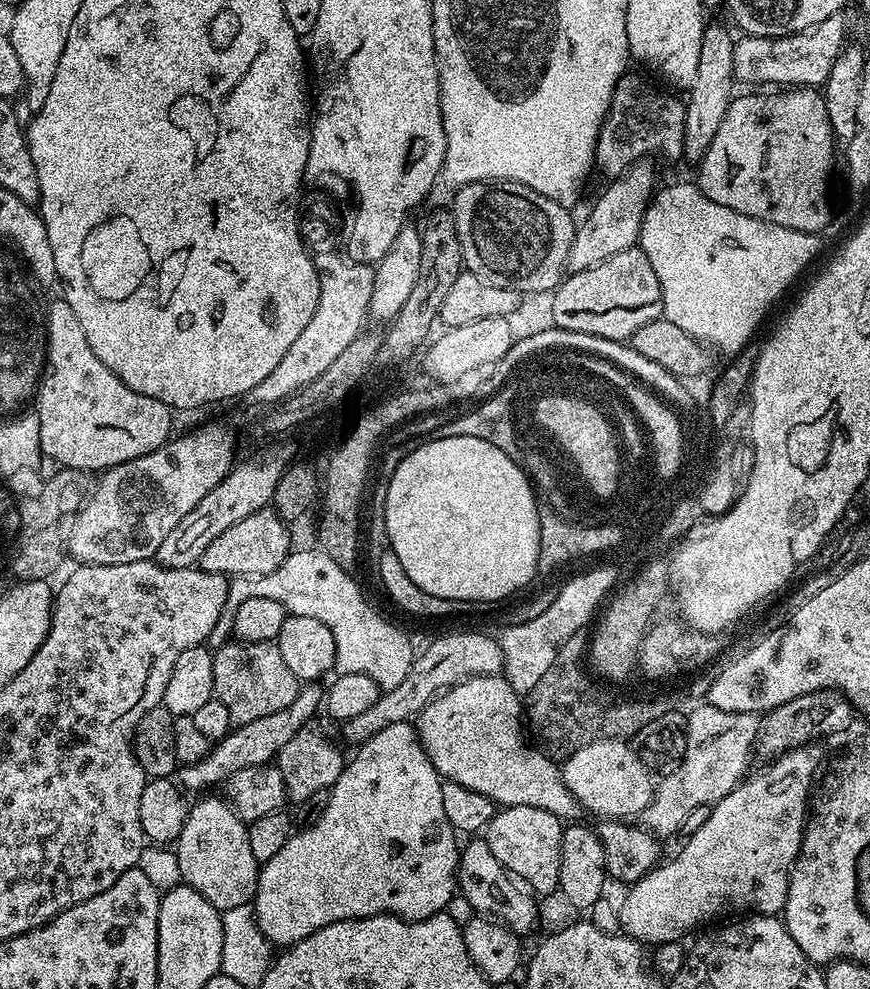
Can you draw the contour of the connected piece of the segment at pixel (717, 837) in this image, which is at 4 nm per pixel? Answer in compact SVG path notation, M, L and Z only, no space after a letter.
M815 743L803 744L800 748L783 752L781 756L765 763L768 765L757 776L749 775L737 784L733 792L726 794L726 798L711 805L710 818L706 818L706 822L702 822L702 826L687 837L688 841L681 846L680 853L669 864L657 864L625 891L628 893L620 904L623 935L631 936L645 946L659 946L683 941L687 932L695 933L716 922L711 920L728 916L731 912L765 916L783 913L788 897L788 878L792 875L792 865L800 852L804 825L810 812L810 797L821 771L820 752L816 747Z

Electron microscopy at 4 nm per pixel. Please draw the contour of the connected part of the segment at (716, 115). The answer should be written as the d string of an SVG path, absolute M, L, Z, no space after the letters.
M709 23L705 27L702 34L697 78L694 79L692 87L686 92L683 159L689 160L692 166L699 165L706 150L710 150L710 142L714 142L714 134L718 134L718 126L722 126L722 118L726 118L726 110L730 110L730 102L734 98L732 70L736 40L728 33L729 25L725 24Z

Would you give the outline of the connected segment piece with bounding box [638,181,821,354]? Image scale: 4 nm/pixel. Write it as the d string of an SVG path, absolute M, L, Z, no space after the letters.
M693 181L692 183L678 182L663 188L661 187L653 195L653 200L649 204L646 214L643 216L642 230L640 231L638 241L639 247L642 248L643 252L649 258L650 264L654 267L654 272L658 276L660 289L663 292L663 317L673 322L674 326L682 326L682 330L686 330L686 334L690 334L695 340L707 342L713 349L716 347L720 352L736 354L753 339L751 336L755 334L756 327L760 324L760 319L767 314L768 307L799 278L800 271L819 254L821 237L811 232L790 230L786 226L762 222L761 219L750 218L748 215L739 214L738 211L730 210L729 207L721 206L718 202L711 201L701 191L699 185Z

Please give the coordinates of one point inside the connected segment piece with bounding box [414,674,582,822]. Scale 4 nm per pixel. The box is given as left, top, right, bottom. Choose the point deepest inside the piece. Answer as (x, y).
(472, 733)

